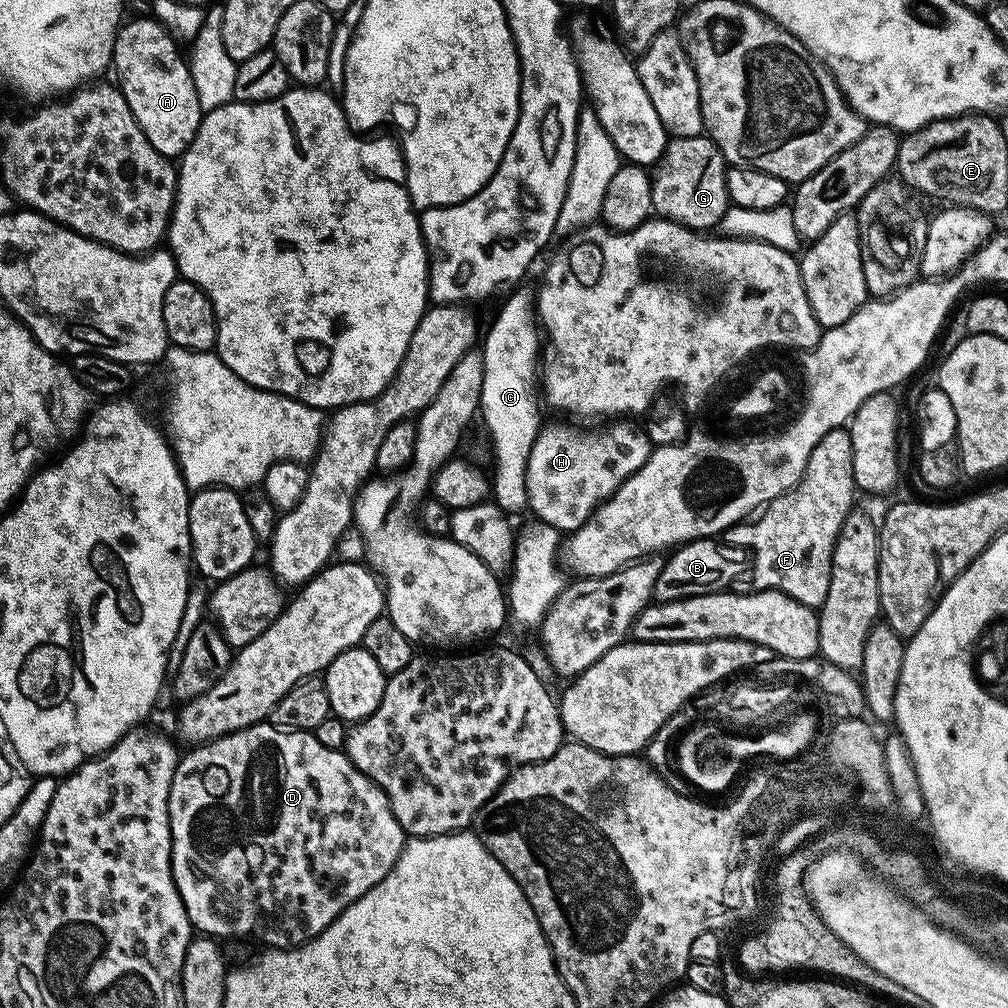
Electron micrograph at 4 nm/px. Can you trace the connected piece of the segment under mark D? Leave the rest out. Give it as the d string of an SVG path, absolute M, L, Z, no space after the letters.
M271 722L252 724L228 736L220 736L209 740L207 744L193 747L179 757L174 778L170 786L168 799L168 817L170 818L170 834L172 835L172 877L176 883L178 894L186 906L186 914L190 918L193 929L197 933L213 938L220 936L253 936L261 940L264 946L272 950L297 948L298 945L312 940L326 926L330 926L366 890L378 886L386 874L398 862L406 843L406 833L394 818L390 810L390 802L386 794L369 776L364 776L352 764L352 759L341 749L322 746L312 732L297 732L276 727Z

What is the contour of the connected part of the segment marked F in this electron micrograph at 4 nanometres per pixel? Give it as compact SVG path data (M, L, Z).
M847 427L835 428L814 446L800 481L777 500L769 500L759 513L760 520L741 522L728 529L726 539L730 543L752 548L756 555L751 587L757 592L778 591L807 607L820 609L830 590L836 539L842 522L853 511L852 492L856 491L852 433Z

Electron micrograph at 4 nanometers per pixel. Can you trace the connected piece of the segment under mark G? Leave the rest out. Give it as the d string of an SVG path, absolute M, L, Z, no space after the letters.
M707 135L669 139L659 164L655 165L651 173L652 207L655 215L685 224L687 228L715 229L730 205L726 190L727 173L723 154Z

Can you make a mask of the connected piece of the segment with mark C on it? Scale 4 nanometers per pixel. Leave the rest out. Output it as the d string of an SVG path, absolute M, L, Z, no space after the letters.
M526 285L515 287L508 294L510 296L497 312L485 338L483 335L481 346L483 340L484 344L480 353L483 378L478 414L487 427L494 454L495 472L492 472L490 494L497 507L508 516L527 511L526 463L542 427L538 408L538 373L542 342L535 314L535 289Z

